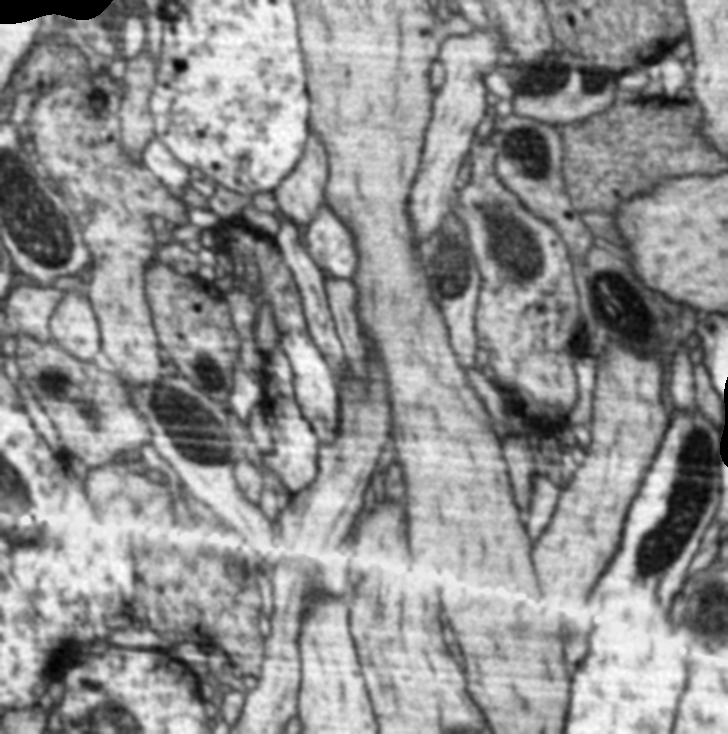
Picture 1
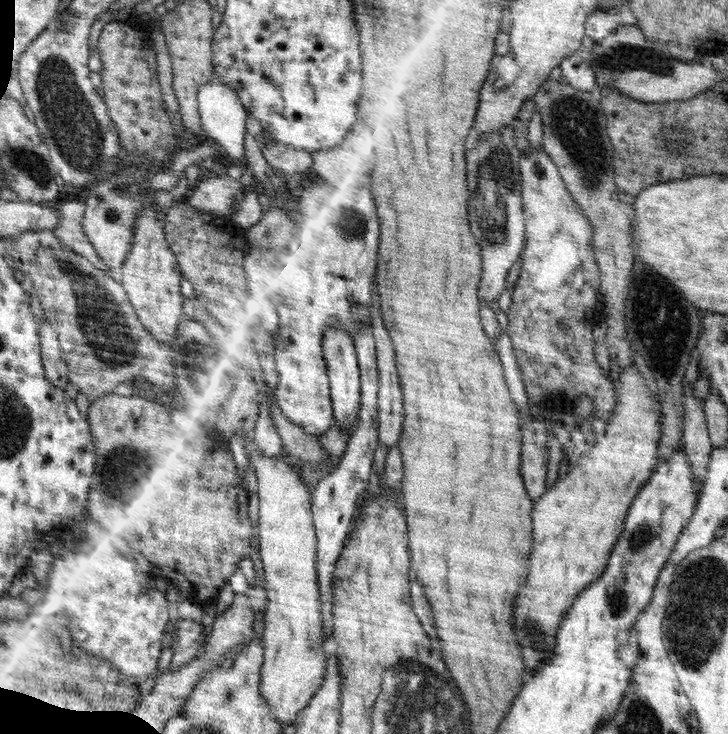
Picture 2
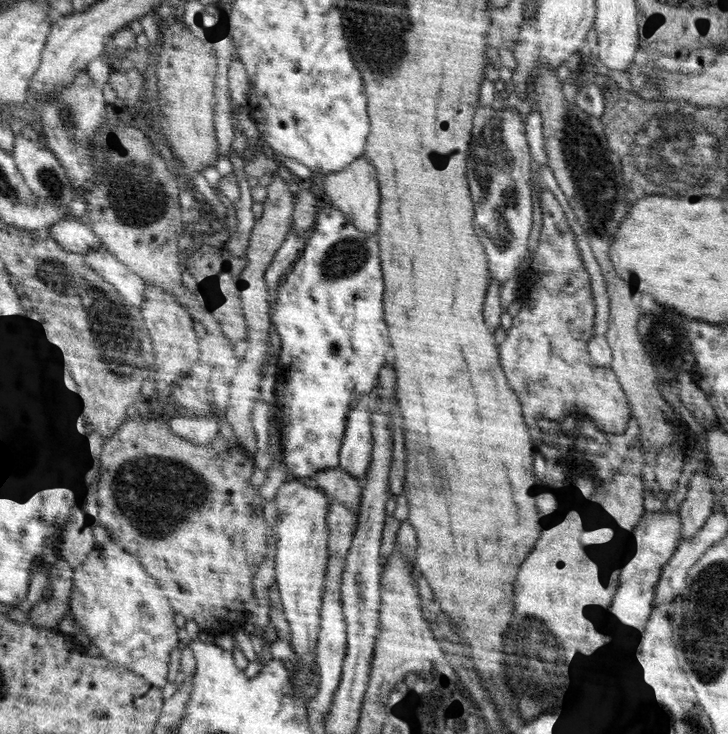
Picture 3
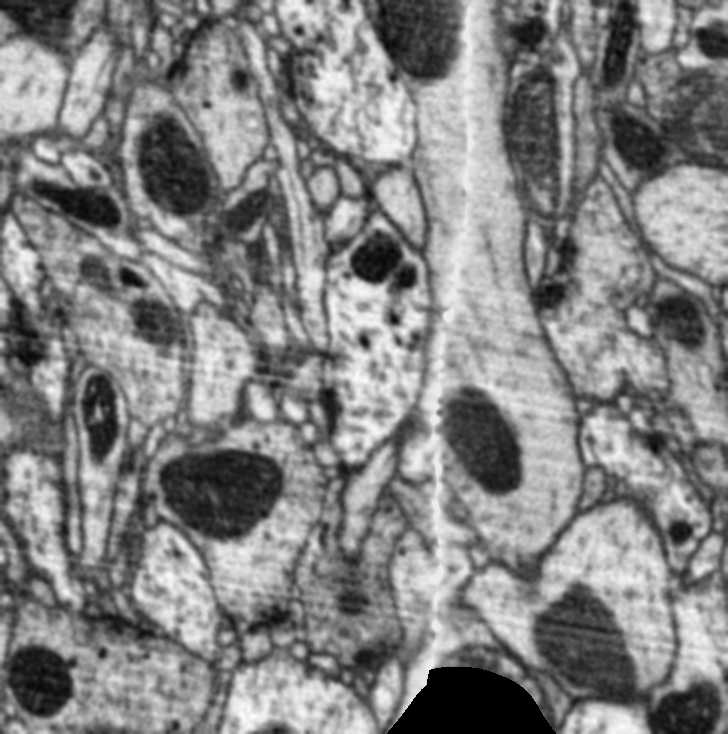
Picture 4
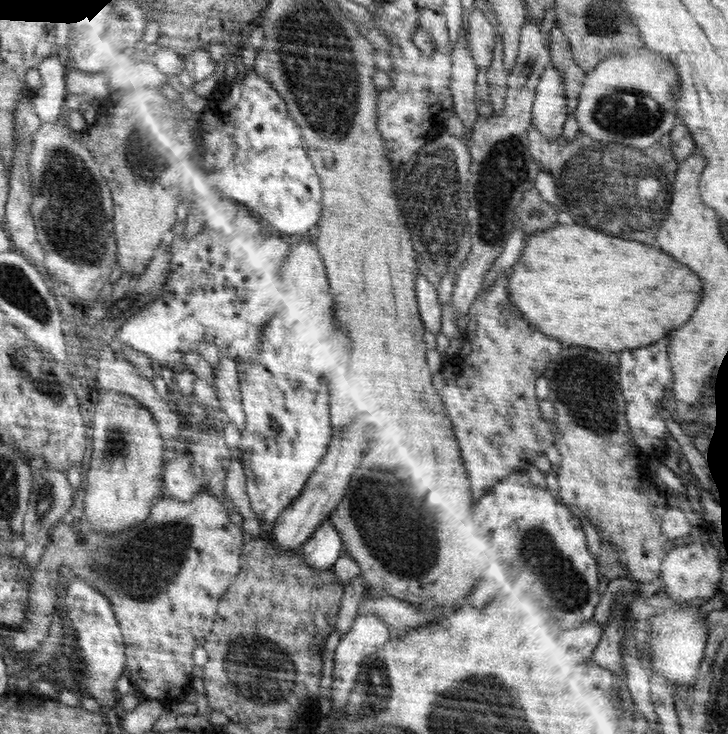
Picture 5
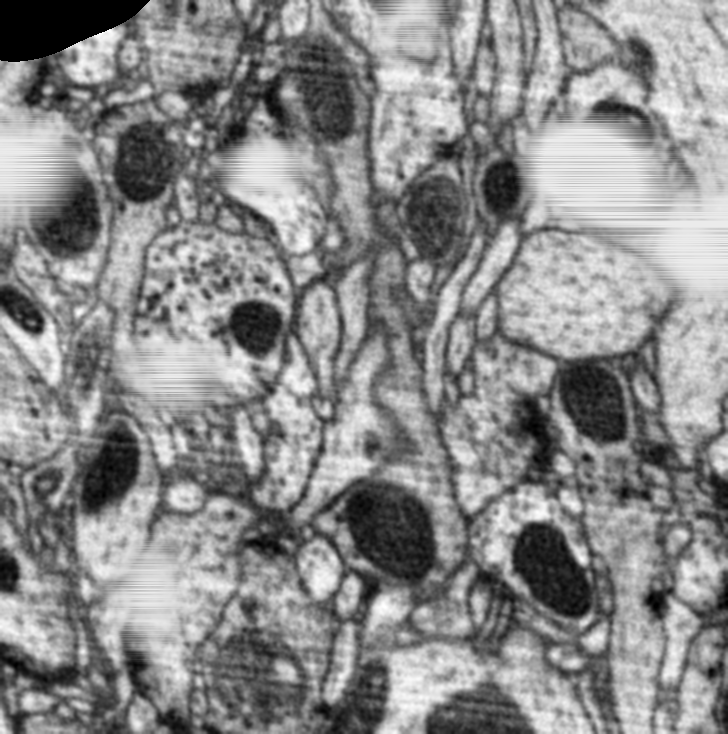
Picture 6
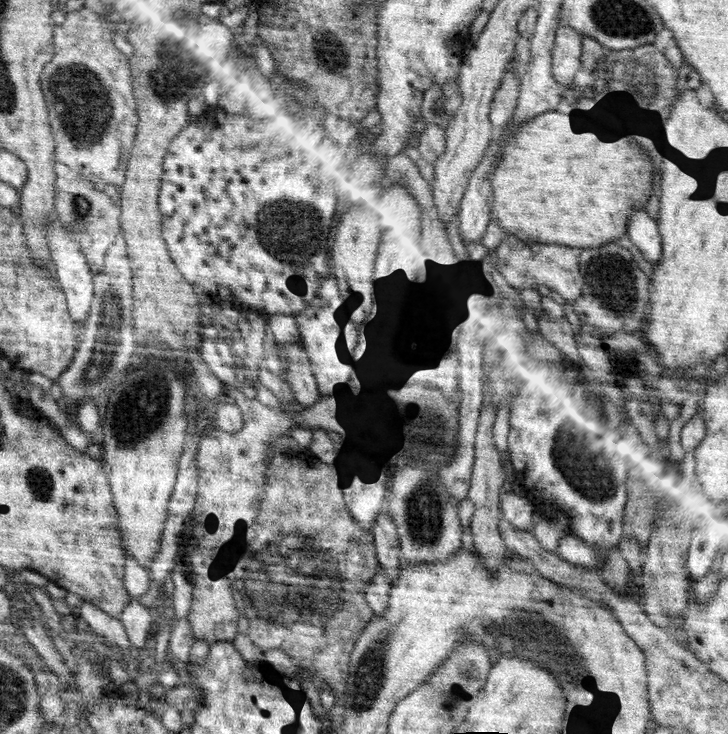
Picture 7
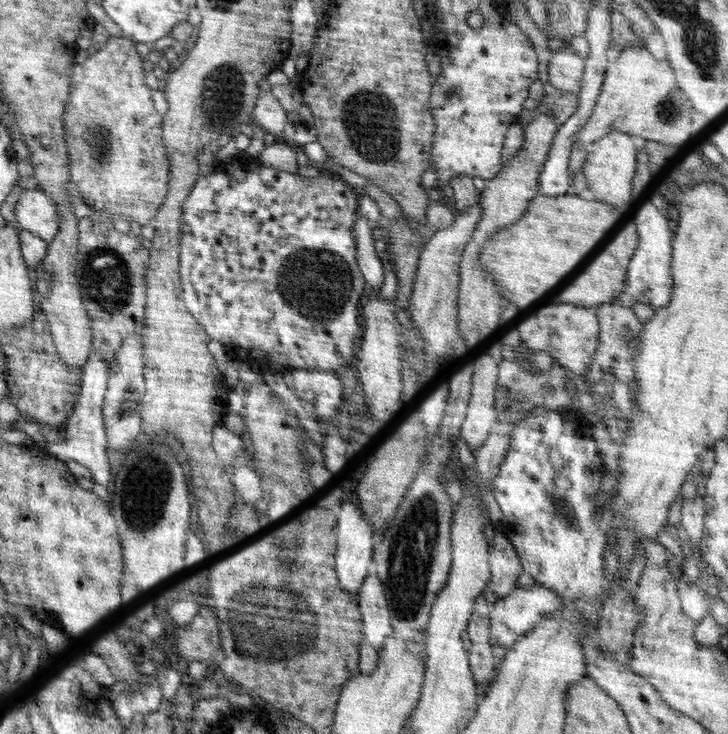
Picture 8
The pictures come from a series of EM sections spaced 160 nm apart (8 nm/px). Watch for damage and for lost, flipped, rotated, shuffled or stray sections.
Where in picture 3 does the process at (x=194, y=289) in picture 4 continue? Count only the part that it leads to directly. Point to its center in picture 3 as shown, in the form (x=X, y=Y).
(x=133, y=287)

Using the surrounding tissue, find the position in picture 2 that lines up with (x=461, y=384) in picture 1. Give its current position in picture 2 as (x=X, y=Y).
(x=480, y=346)

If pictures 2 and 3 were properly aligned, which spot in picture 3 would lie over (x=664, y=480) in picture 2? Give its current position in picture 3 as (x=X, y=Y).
(x=674, y=489)

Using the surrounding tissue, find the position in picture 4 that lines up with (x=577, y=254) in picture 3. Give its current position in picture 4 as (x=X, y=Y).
(x=621, y=223)

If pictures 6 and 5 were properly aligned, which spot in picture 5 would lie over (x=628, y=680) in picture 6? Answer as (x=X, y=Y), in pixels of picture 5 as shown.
(x=615, y=674)

